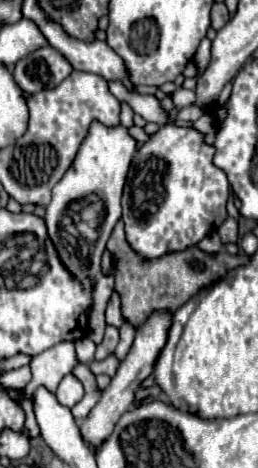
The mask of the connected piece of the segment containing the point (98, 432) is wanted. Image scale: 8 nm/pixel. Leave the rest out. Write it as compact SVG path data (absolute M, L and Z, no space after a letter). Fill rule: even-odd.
M156 311L156 313L152 313L152 317L142 327L138 327L136 339L134 339L134 345L132 345L130 353L120 363L118 373L112 377L112 383L104 389L100 401L94 405L94 409L88 413L88 417L80 425L82 439L88 443L90 449L96 449L98 445L102 445L102 441L106 441L106 437L110 437L110 433L114 431L114 421L118 421L118 417L122 417L122 413L126 413L126 409L132 409L134 391L138 389L140 381L144 381L152 373L154 363L156 363L156 357L158 357L160 349L166 343L166 335L168 335L170 321L172 321L170 313Z

